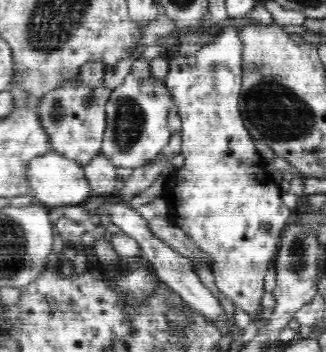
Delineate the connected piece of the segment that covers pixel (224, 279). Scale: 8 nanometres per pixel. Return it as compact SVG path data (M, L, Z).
M228 23L217 32L212 43L208 43L198 49L194 55L169 56L169 72L167 73L165 84L172 96L172 101L178 109L178 115L182 120L182 157L184 157L184 165L180 169L174 169L170 173L165 181L164 189L160 197L162 197L168 205L169 213L166 217L170 222L178 226L190 239L194 240L194 243L202 250L202 253L207 256L207 259L211 260L210 268L214 274L215 283L218 289L224 293L226 297L229 297L236 307L244 310L250 315L250 317L257 316L262 309L261 301L264 295L264 277L270 265L274 264L274 260L277 257L278 245L280 243L280 237L286 229L286 225L290 223L294 217L295 210L288 209L281 201L281 189L279 185L274 183L273 178L264 167L266 166L265 160L259 155L258 149L254 146L253 139L248 134L246 127L243 123L241 112L239 111L239 99L242 87L242 42L240 27L235 27L233 24Z

